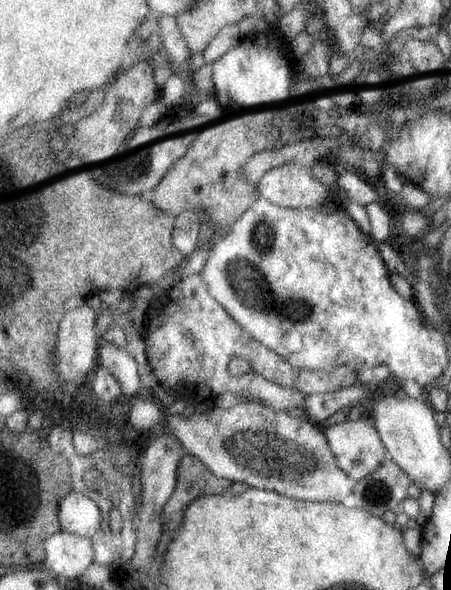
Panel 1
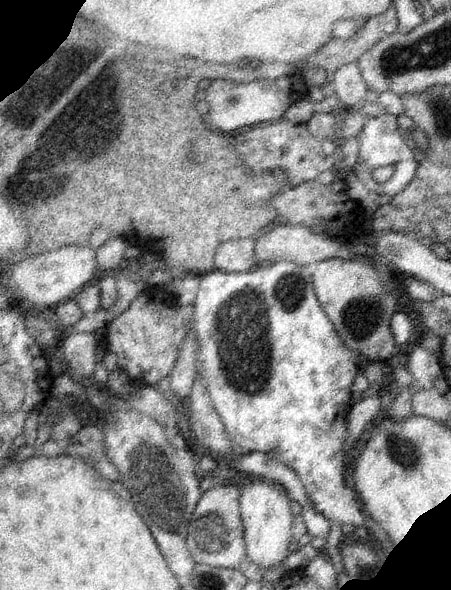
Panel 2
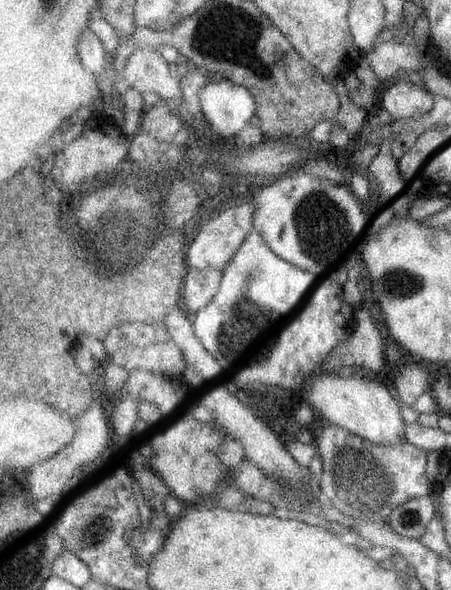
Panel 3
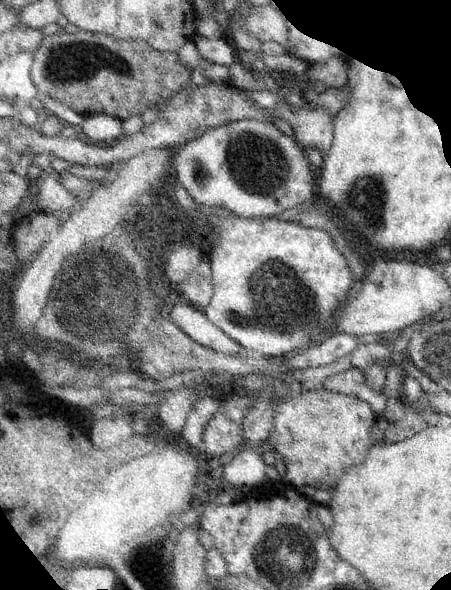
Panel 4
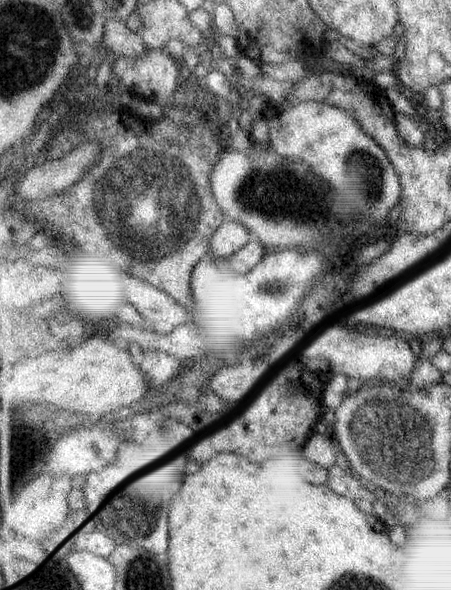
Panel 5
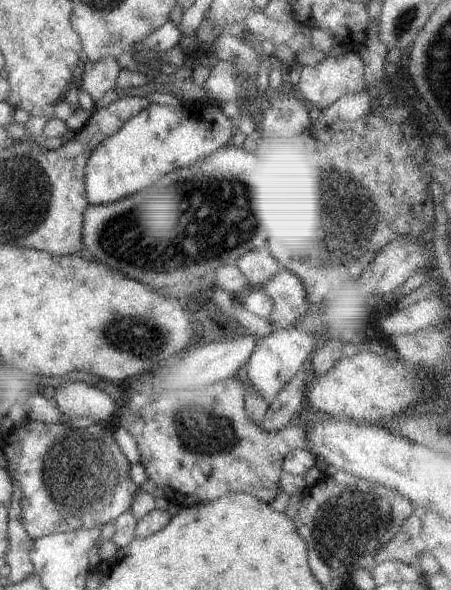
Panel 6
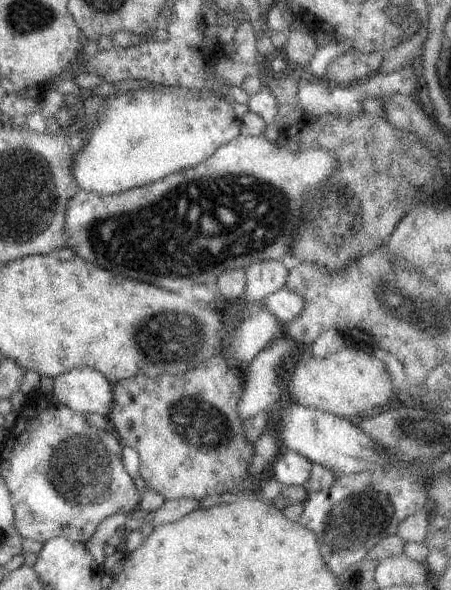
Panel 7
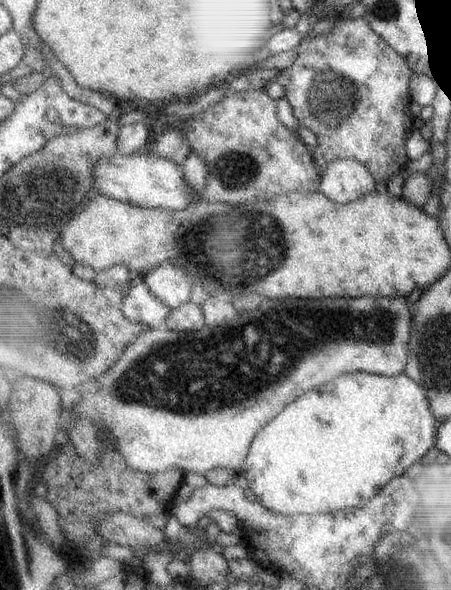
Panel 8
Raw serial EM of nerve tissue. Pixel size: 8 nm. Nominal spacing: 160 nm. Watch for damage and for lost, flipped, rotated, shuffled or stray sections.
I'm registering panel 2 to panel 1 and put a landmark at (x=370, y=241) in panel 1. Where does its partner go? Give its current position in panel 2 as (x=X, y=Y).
(x=364, y=378)

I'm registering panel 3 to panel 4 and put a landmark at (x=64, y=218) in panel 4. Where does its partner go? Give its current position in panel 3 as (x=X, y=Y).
(x=130, y=150)

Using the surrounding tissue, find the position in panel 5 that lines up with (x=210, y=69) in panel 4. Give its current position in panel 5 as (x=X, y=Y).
(x=375, y=88)

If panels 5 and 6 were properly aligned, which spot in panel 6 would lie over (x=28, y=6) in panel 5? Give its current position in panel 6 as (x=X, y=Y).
(x=432, y=24)

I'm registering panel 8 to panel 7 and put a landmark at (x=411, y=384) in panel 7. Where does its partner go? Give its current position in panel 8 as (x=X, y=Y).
(x=26, y=243)

